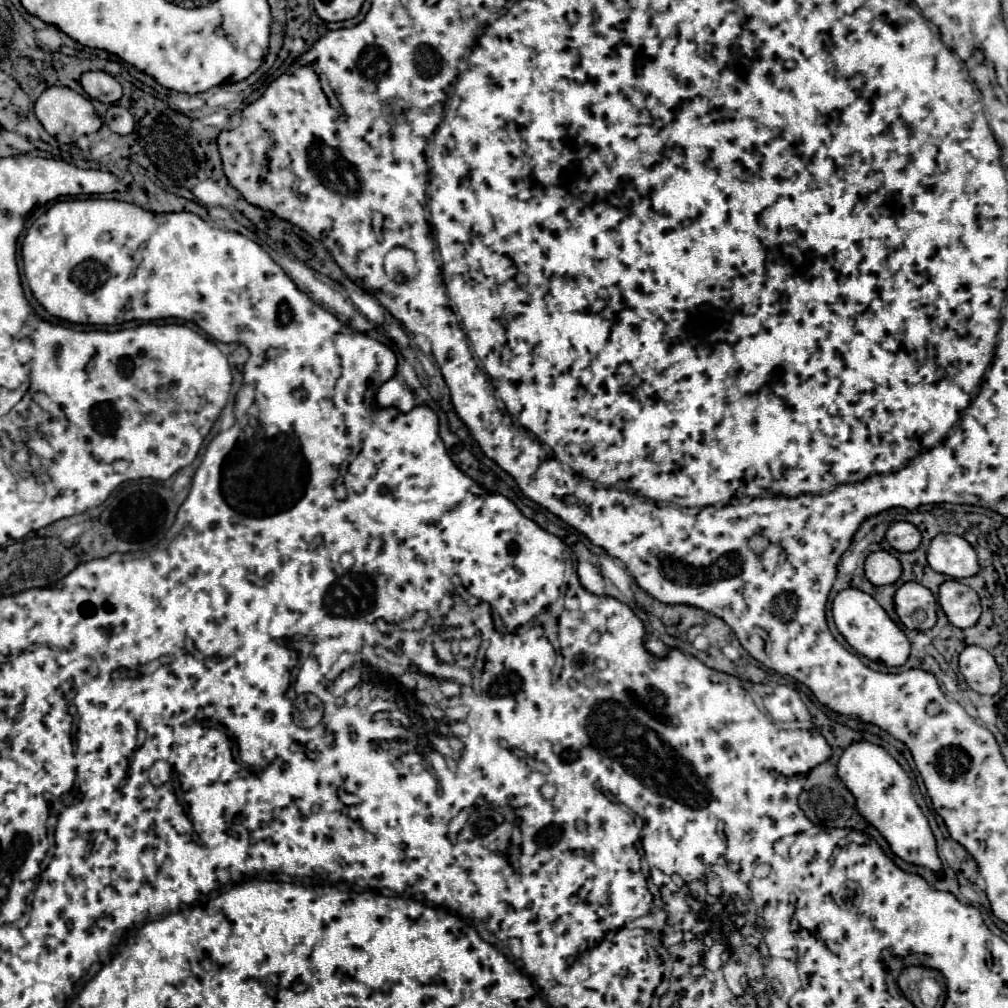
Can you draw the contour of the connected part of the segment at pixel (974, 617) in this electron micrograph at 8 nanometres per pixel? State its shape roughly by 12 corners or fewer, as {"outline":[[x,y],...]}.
{"outline":[[957,580],[939,586],[947,620],[969,628],[981,614],[979,596]]}

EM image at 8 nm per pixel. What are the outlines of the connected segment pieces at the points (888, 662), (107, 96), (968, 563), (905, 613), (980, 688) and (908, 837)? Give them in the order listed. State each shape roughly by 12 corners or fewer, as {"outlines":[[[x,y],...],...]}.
{"outlines":[[[841,590],[841,636],[863,656],[903,666],[911,644],[873,596]],[[85,72],[81,86],[91,98],[115,104],[121,84],[107,72]],[[937,534],[929,566],[951,578],[977,574],[977,554],[957,534]],[[905,582],[895,612],[905,628],[929,630],[937,620],[931,590]],[[979,646],[959,654],[959,672],[977,694],[997,694],[1001,670]],[[871,742],[837,762],[859,814],[907,864],[941,874],[907,772]]]}

